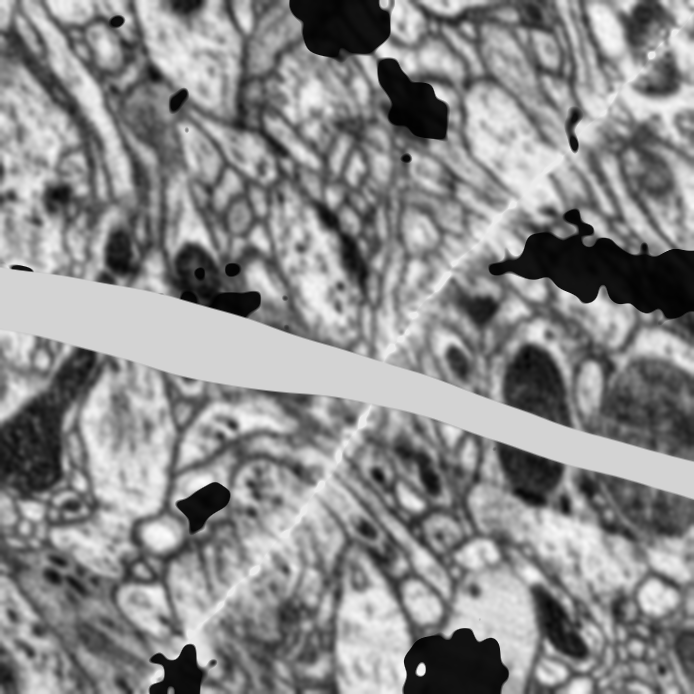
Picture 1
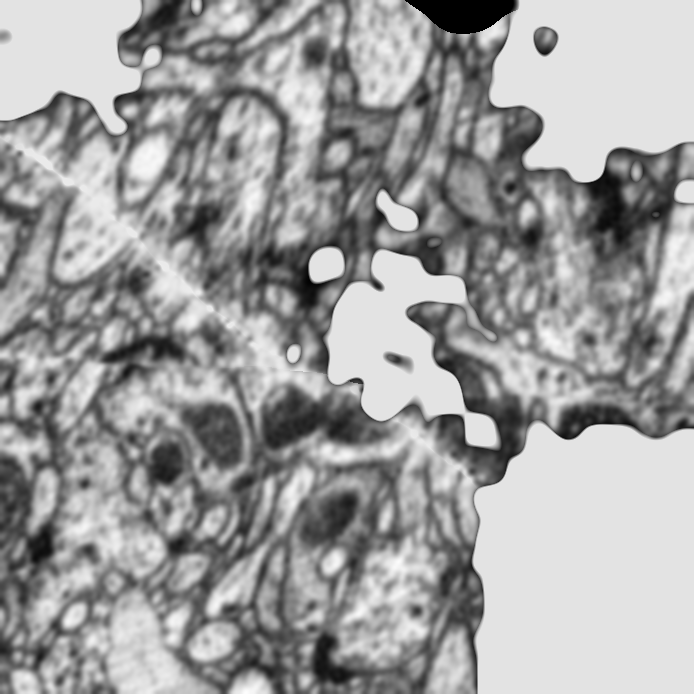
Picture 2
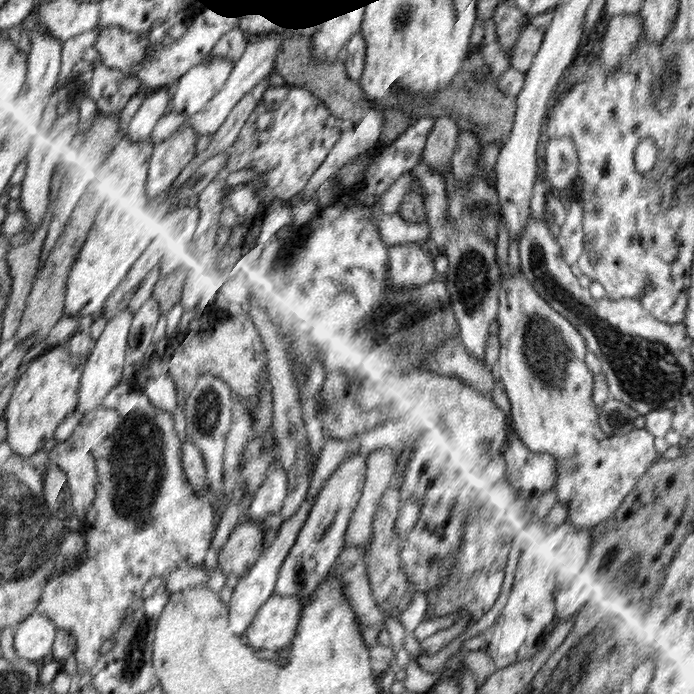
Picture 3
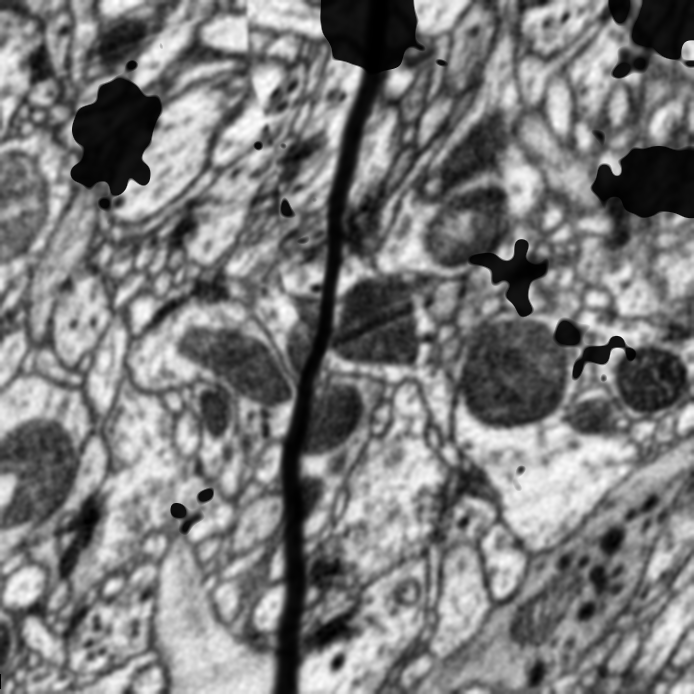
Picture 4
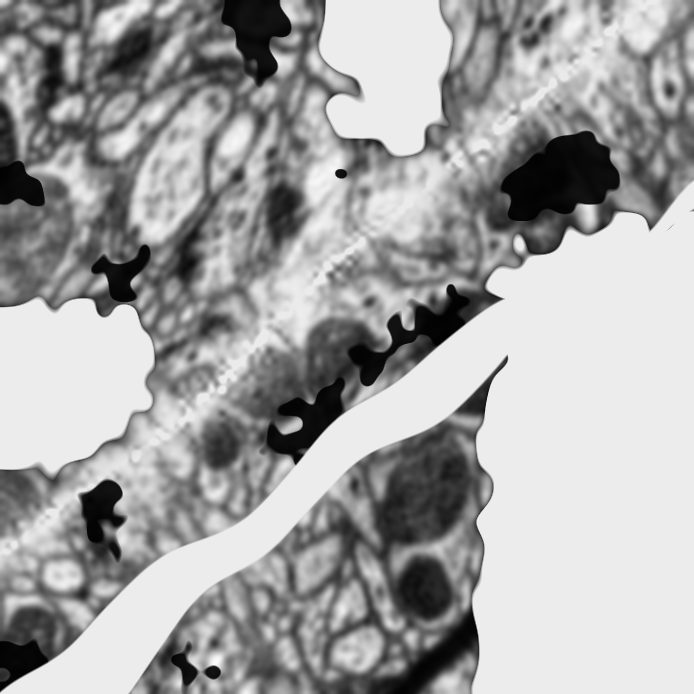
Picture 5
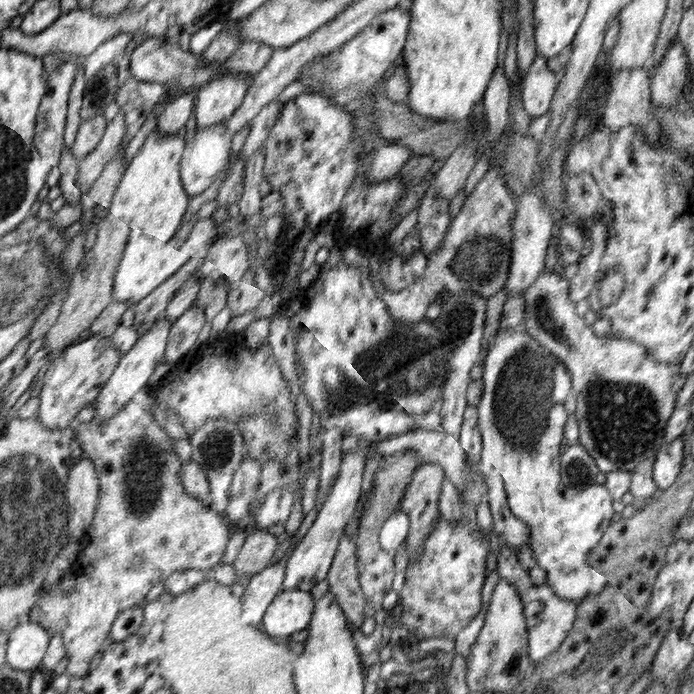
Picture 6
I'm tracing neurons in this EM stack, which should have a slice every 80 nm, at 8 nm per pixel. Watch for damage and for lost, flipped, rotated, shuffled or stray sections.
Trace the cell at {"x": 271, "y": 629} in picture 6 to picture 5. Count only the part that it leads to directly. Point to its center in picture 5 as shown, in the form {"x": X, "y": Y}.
{"x": 355, "y": 653}

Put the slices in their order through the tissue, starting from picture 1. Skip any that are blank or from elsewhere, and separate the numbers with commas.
1, 3, 6, 2, 4, 5

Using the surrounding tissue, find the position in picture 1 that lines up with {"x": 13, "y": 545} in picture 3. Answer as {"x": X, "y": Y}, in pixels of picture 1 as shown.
{"x": 646, "y": 439}

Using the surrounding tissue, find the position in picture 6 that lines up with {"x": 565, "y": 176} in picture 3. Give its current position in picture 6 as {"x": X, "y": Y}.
{"x": 584, "y": 212}

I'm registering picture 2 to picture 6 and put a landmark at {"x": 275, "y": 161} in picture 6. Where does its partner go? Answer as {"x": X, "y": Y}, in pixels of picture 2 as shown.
{"x": 215, "y": 172}

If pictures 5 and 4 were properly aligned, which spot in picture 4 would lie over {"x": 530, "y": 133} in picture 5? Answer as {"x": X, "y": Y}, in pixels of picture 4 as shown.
{"x": 498, "y": 112}

